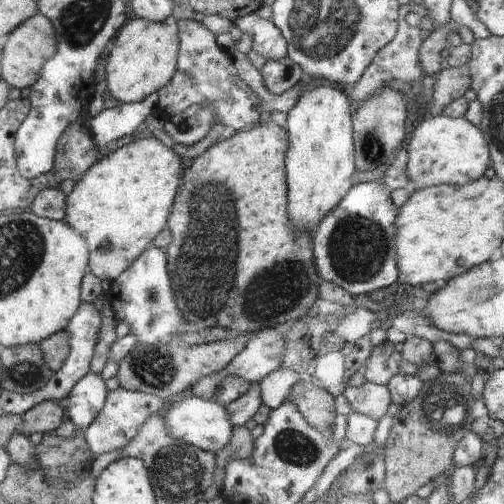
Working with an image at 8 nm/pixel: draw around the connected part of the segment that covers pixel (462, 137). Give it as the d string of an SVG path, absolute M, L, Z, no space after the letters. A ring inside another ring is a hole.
M444 113L436 116L425 114L411 127L405 147L408 153L406 174L414 190L439 184L470 184L484 176L491 162L488 142L480 127L470 124L464 117L451 117Z

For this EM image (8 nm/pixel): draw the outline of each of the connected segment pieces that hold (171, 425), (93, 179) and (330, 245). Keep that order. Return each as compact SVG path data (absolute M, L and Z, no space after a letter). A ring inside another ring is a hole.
M184 393L182 399L168 402L163 412L169 433L202 451L216 454L231 442L234 426L230 423L226 408L214 399L203 400Z
M143 132L142 134L136 134L135 139L128 145L122 147L116 147L110 150L100 160L94 160L93 167L91 167L85 176L76 183L74 190L67 196L66 209L65 209L65 222L76 232L84 236L89 241L90 248L90 271L101 281L108 280L112 282L118 278L124 270L127 270L132 262L152 246L154 238L160 234L160 232L167 226L167 221L176 197L178 190L181 186L181 178L184 170L185 161L174 152L174 150L165 146L162 142L158 141L154 136Z
M381 182L354 184L340 203L320 220L318 227L312 232L312 251L319 276L325 282L336 284L346 290L352 297L386 288L399 278L400 272L396 262L396 216L399 209L392 202L390 191Z

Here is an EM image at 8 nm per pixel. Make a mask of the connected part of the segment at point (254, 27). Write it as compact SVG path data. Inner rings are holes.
M251 13L236 21L234 26L252 36L251 50L266 61L282 61L287 57L286 40L270 19L264 20L256 13Z

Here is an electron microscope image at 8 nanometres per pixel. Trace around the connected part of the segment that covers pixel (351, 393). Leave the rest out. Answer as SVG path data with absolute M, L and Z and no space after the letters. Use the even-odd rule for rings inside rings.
M366 382L360 387L346 387L343 396L352 402L353 412L380 420L387 414L391 396L386 386Z

